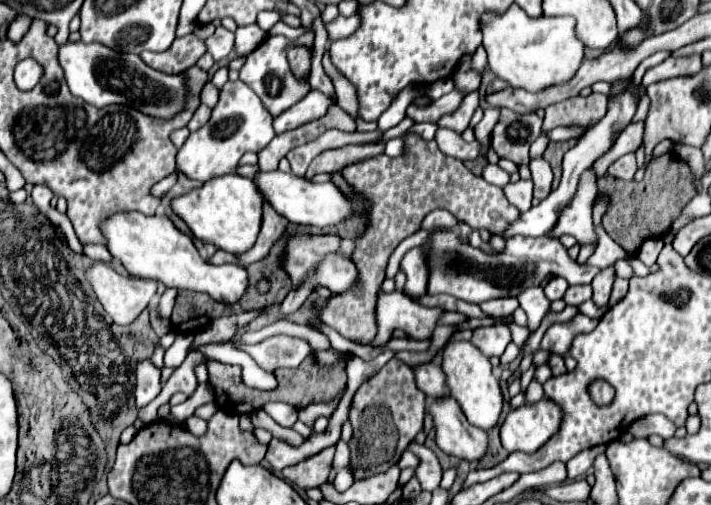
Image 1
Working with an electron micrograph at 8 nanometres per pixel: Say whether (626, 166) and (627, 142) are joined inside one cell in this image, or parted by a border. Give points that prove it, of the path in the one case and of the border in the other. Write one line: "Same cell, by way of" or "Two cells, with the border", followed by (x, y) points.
Two cells, with the border (607, 172), (609, 166), (611, 166), (611, 164), (614, 164), (621, 156), (624, 156), (628, 153), (635, 153)

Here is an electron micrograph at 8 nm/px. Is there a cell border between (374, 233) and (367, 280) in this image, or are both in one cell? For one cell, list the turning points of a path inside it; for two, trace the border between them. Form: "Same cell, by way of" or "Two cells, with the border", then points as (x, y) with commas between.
Same cell, by way of (378, 257)

